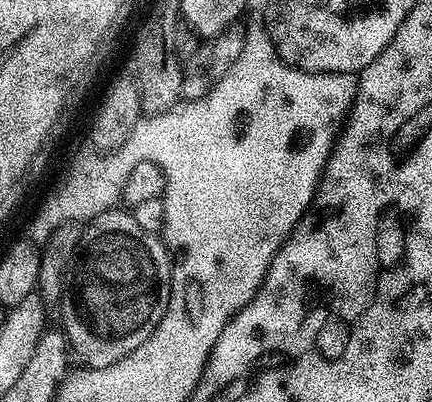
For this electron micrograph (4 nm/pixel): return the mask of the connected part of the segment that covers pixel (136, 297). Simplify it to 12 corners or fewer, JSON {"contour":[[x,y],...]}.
{"contour":[[133,212],[85,222],[61,328],[87,366],[136,351],[171,254]]}

